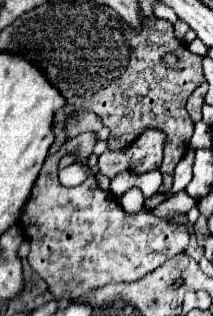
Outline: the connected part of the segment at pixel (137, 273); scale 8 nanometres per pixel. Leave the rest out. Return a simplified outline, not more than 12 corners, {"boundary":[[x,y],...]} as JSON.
{"boundary":[[48,156],[20,216],[56,300],[140,280],[190,244],[186,226],[128,214],[94,176],[58,182]]}

